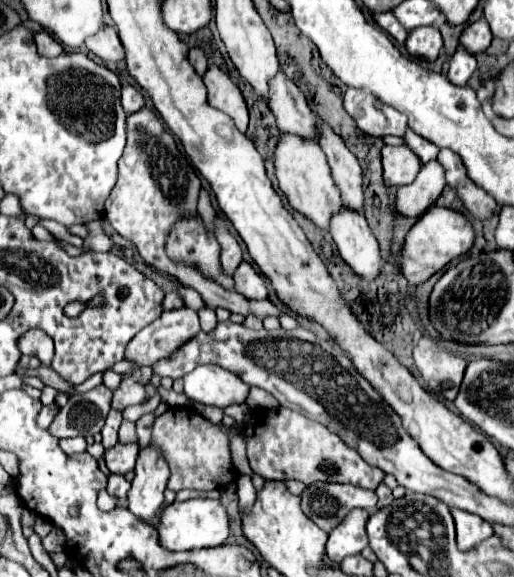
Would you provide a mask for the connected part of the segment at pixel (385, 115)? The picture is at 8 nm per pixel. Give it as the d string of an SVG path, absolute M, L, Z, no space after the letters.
M347 88L343 106L357 126L369 136L403 136L407 130L407 118L395 108L381 106L379 100L367 90Z

